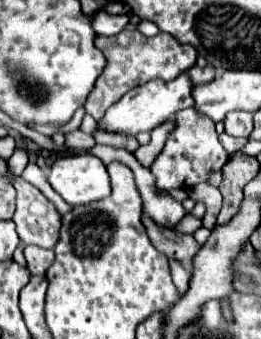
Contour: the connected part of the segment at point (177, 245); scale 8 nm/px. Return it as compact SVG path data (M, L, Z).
M143 213L143 225L145 225L147 235L149 235L151 243L155 245L155 249L165 253L169 259L179 259L183 263L189 263L195 257L195 253L199 251L199 247L201 247L193 239L193 235L177 235L177 233L169 231L167 227L157 225L145 213Z

